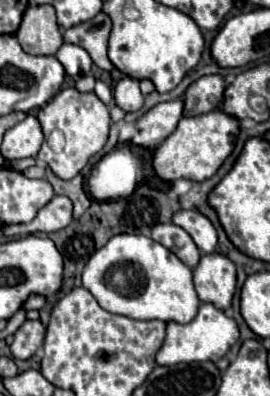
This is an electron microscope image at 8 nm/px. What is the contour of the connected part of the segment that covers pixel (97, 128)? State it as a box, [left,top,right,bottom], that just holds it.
[37,87,111,179]

